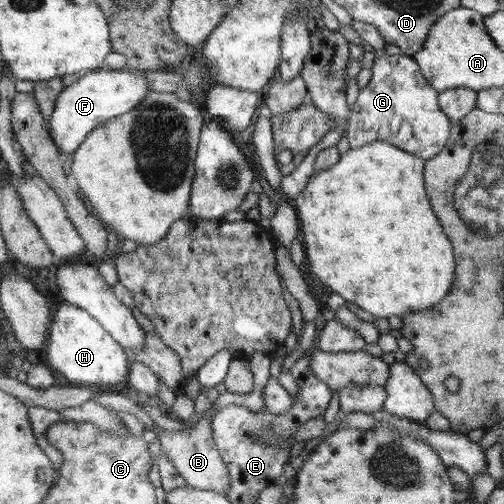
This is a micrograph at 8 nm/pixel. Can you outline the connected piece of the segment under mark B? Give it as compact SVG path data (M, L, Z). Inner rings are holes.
M214 404L206 412L206 418L200 418L198 422L190 427L189 430L163 430L160 427L152 428L158 439L160 440L161 448L166 453L168 459L176 468L176 472L182 476L188 485L194 488L213 490L226 495L230 488L230 477L228 469L222 460L213 441L212 428L210 426L210 413L213 410Z

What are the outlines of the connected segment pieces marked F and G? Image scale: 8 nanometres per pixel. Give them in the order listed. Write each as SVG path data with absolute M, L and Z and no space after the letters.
M102 70L86 73L74 84L64 86L60 96L56 98L56 106L52 116L48 118L48 132L52 142L63 158L75 151L92 129L98 128L106 120L115 116L132 112L149 92L148 81L144 72L123 72L122 70Z
M385 53L374 59L371 79L359 90L350 111L348 129L344 133L351 148L384 141L425 161L434 158L448 142L452 126L438 104L439 92L424 79L413 55Z

